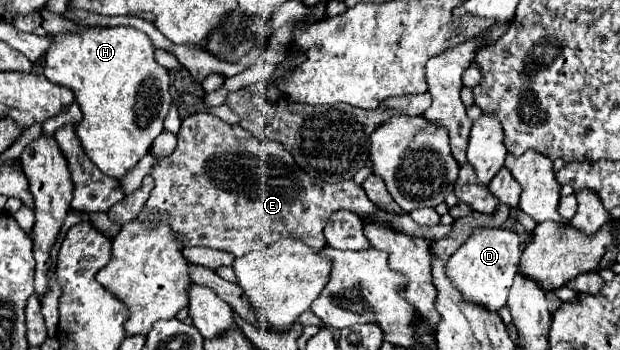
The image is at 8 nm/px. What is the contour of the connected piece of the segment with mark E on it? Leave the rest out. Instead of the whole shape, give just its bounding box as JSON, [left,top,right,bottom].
[138,113,452,257]

